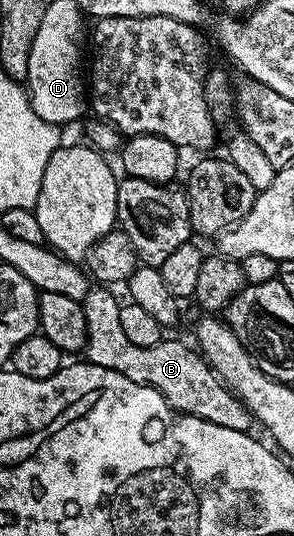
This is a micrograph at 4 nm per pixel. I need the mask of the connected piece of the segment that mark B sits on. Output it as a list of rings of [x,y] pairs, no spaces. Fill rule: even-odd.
[[[95,285],[81,300],[85,321],[87,322],[86,362],[101,365],[105,369],[113,369],[121,373],[121,377],[129,377],[129,381],[137,381],[137,385],[145,385],[157,389],[161,397],[173,411],[183,415],[201,417],[205,421],[213,421],[213,425],[225,425],[225,429],[237,429],[250,432],[253,427],[251,411],[242,399],[231,391],[231,388],[215,374],[210,363],[194,346],[186,347],[171,337],[164,338],[157,345],[133,345],[125,332],[121,330],[120,304],[111,303],[115,299],[114,290],[103,285]]]

